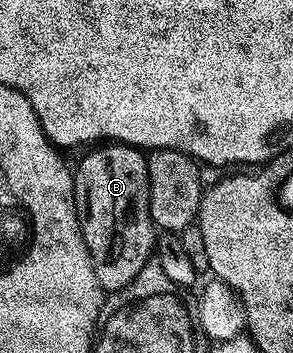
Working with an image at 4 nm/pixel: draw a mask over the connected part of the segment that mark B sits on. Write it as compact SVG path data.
M98 145L86 153L78 167L76 163L74 171L74 208L78 211L78 224L94 266L96 281L100 281L103 292L109 293L132 282L136 273L151 262L156 247L156 228L150 216L146 155L137 147L125 145Z

